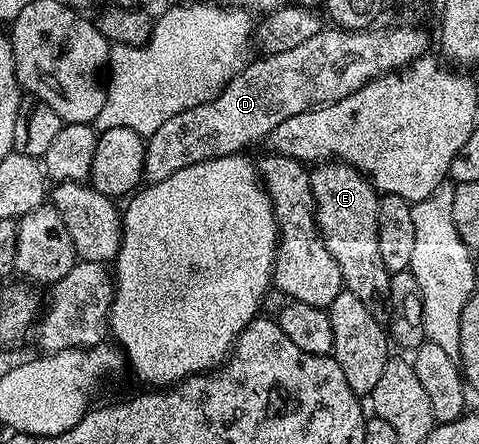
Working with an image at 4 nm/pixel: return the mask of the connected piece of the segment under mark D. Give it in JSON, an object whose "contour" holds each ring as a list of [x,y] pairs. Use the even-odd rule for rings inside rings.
{"contour":[[[324,26],[318,34],[314,34],[314,38],[310,38],[307,42],[301,42],[299,46],[293,46],[290,50],[282,50],[281,52],[273,52],[265,55],[264,60],[256,60],[253,64],[248,64],[244,69],[237,71],[235,75],[229,79],[216,97],[210,102],[194,106],[190,110],[182,110],[182,114],[174,114],[174,118],[170,118],[170,122],[162,122],[162,126],[158,126],[158,130],[154,130],[154,134],[147,137],[144,145],[144,180],[148,184],[157,184],[166,178],[170,178],[170,174],[178,174],[178,170],[182,170],[186,166],[194,166],[198,162],[206,162],[212,160],[216,156],[234,156],[245,151],[244,144],[252,144],[263,141],[276,127],[278,122],[286,122],[286,118],[294,118],[294,114],[302,114],[310,111],[311,108],[323,108],[325,104],[333,104],[342,98],[346,98],[350,94],[354,94],[358,90],[362,90],[362,86],[366,86],[371,80],[377,80],[380,76],[384,76],[387,72],[394,72],[415,62],[419,56],[425,55],[429,51],[428,36],[420,28],[380,28],[381,26],[373,26],[363,32],[348,32],[344,28],[335,26]]]}

